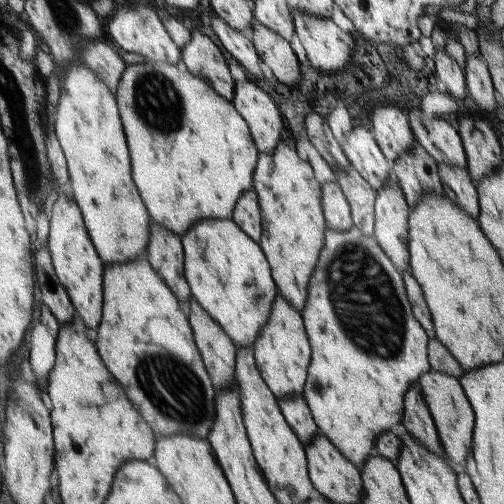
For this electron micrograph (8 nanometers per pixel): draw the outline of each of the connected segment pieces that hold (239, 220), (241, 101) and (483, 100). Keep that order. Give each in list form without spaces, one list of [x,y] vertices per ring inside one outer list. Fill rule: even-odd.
[[[253,188],[240,196],[235,204],[232,219],[254,242],[259,242],[262,236],[262,219],[258,194]]]
[[[246,79],[235,82],[232,102],[238,114],[246,120],[259,154],[270,154],[282,139],[283,114],[271,96]]]
[[[468,56],[465,66],[466,84],[469,95],[481,109],[496,111],[498,104],[494,96],[494,84],[486,62],[481,56]]]

